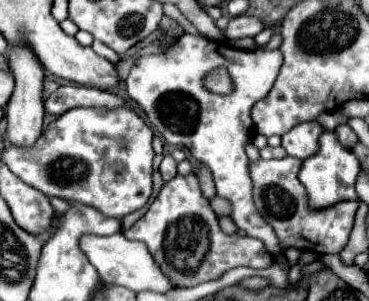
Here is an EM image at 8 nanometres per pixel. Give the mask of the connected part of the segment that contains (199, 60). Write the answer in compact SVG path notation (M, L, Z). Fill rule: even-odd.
M183 34L177 40L177 46L169 52L137 58L125 80L129 98L145 110L149 122L163 140L173 146L185 146L193 158L211 168L217 196L231 202L231 218L237 228L263 240L273 256L283 254L283 250L275 232L271 232L271 226L267 226L255 210L251 178L247 174L249 158L243 146L250 141L253 130L251 106L271 90L282 63L283 56L279 50L245 52L203 36ZM217 66L225 66L233 78L235 90L229 96L215 96L203 88L203 74Z

